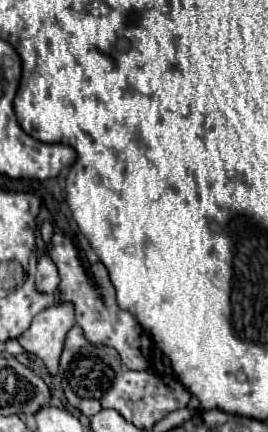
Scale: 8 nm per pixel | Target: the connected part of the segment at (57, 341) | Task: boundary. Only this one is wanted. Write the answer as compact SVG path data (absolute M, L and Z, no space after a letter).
M58 302L34 316L30 328L18 338L26 352L42 358L52 374L58 372L58 360L68 330L74 326L74 304Z

